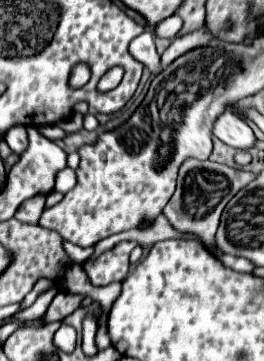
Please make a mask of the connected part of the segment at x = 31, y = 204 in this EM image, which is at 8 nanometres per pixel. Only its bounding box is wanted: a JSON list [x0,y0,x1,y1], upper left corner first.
[16,194,46,224]

